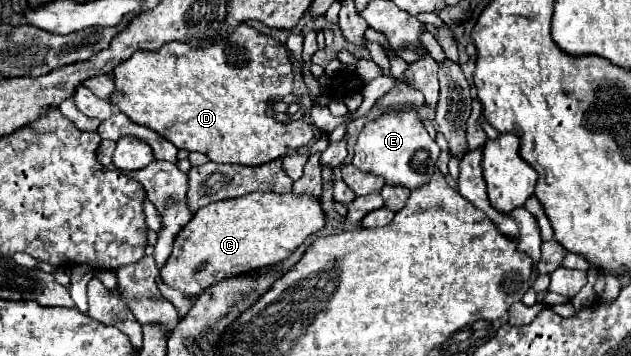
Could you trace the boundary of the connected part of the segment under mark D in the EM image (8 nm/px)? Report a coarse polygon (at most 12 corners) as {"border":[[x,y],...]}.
{"border":[[170,42],[114,70],[112,104],[176,148],[260,166],[314,130],[268,116],[288,52]]}

